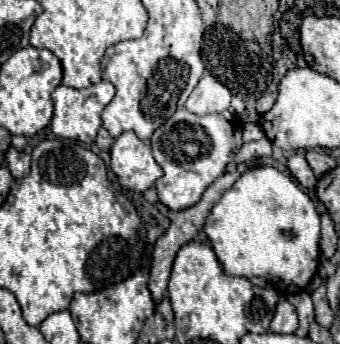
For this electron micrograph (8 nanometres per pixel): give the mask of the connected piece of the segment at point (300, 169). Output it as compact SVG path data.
M292 154L292 156L288 158L288 170L292 172L292 176L294 176L304 188L308 188L308 190L314 190L314 188L316 188L318 178L316 178L314 172L310 170L310 166L308 166L308 162L306 162L306 158L304 158L302 154Z

